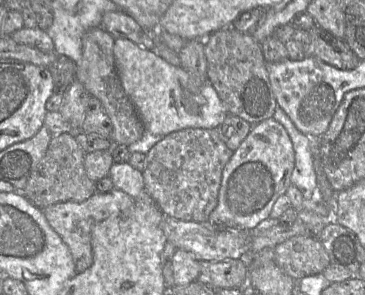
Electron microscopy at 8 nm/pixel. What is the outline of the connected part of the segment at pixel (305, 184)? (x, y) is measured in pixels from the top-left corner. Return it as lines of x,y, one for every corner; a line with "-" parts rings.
278,105
272,118
284,126
292,141
295,165
291,174
291,183
301,191
305,200
309,200
313,197
314,190
317,188
317,175
309,138
297,129
292,120

